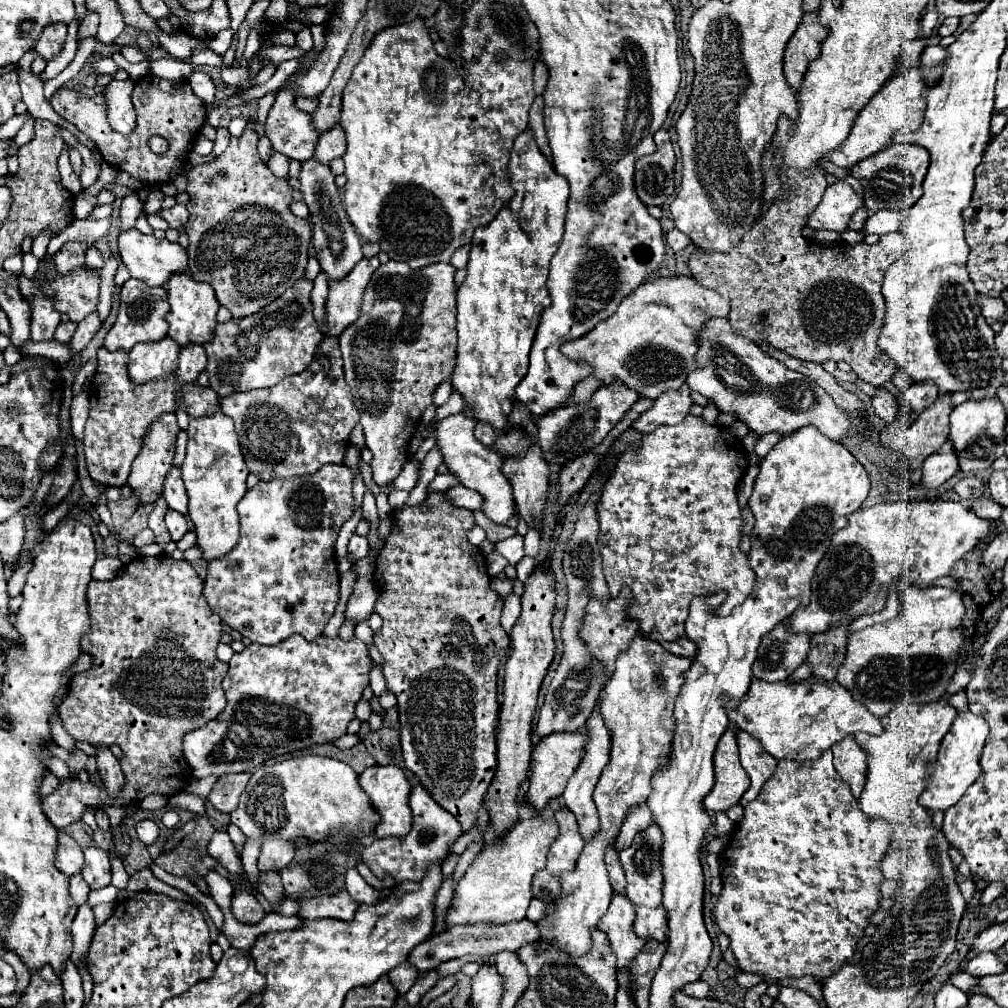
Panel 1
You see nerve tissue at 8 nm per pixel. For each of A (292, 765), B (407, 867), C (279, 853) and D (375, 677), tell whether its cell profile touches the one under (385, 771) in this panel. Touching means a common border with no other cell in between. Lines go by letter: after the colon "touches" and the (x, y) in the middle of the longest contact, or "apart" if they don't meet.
A: touches (370, 802)
B: touches (411, 821)
C: apart
D: apart

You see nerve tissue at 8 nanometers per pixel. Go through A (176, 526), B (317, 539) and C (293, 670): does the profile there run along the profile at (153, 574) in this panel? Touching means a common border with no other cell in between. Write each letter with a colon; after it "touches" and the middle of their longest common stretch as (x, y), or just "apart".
A: apart
B: touches (208, 604)
C: touches (196, 729)

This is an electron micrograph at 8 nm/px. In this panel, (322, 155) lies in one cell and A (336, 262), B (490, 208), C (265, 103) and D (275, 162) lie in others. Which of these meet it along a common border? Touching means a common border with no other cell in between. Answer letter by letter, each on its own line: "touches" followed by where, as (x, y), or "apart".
A: touches (320, 161)
B: touches (345, 138)
C: apart
D: apart

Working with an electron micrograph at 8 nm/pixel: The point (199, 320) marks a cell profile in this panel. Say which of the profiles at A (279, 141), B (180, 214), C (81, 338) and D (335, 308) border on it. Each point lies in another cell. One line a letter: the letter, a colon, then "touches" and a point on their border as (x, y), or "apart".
A: apart
B: apart
C: apart
D: apart

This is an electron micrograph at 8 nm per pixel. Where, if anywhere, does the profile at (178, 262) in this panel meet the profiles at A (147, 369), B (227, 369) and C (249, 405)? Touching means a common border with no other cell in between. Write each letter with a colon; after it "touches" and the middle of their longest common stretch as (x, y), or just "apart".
A: apart
B: apart
C: apart

